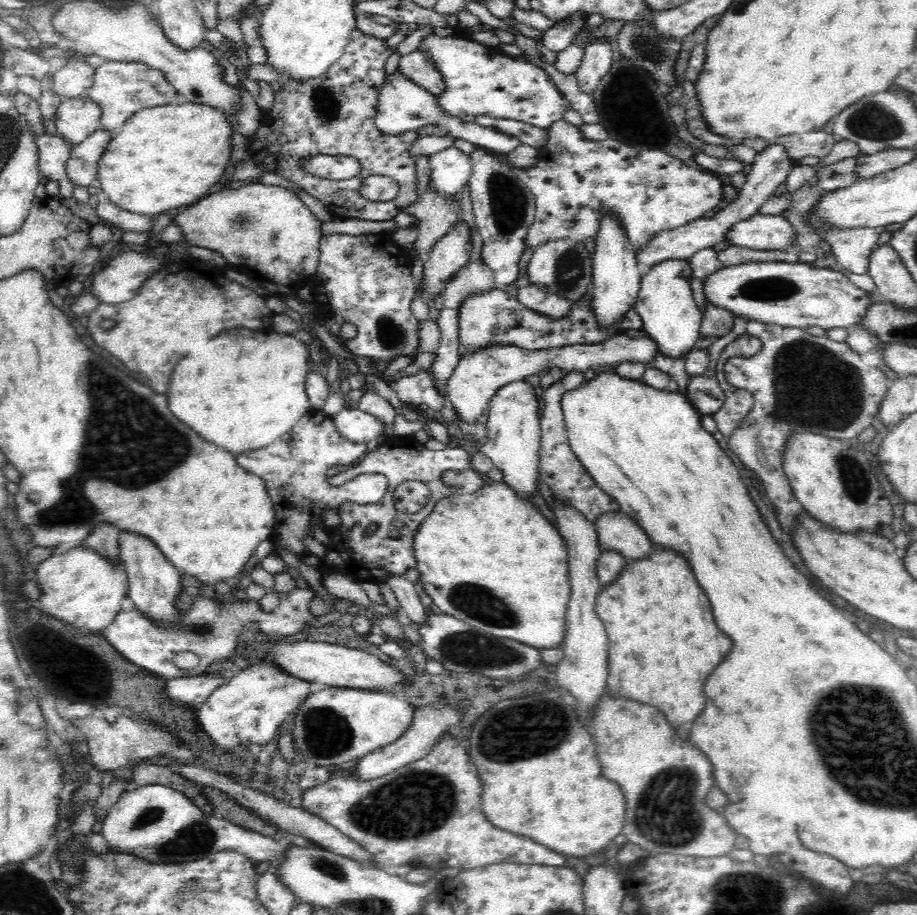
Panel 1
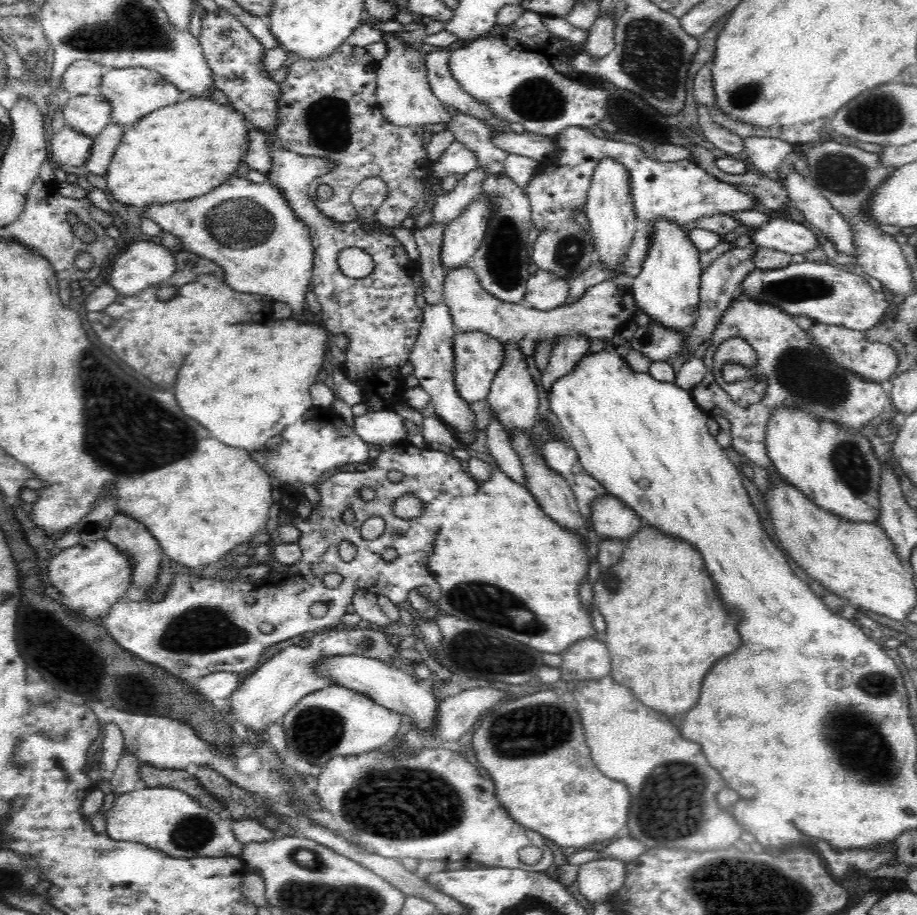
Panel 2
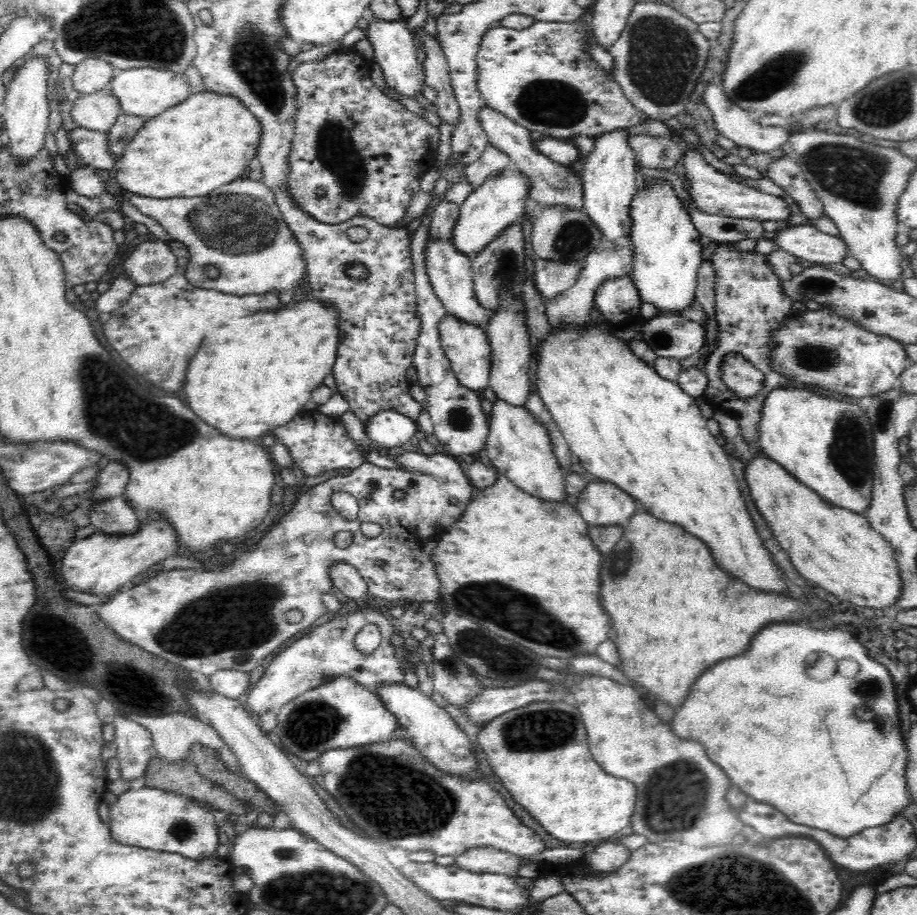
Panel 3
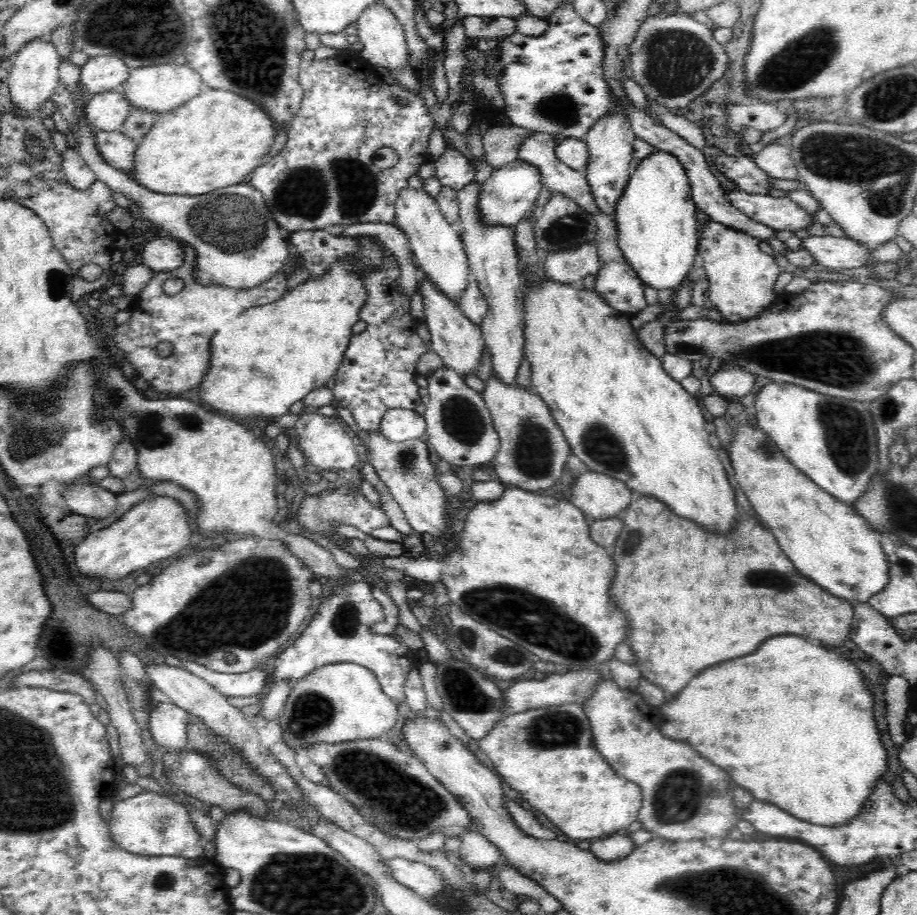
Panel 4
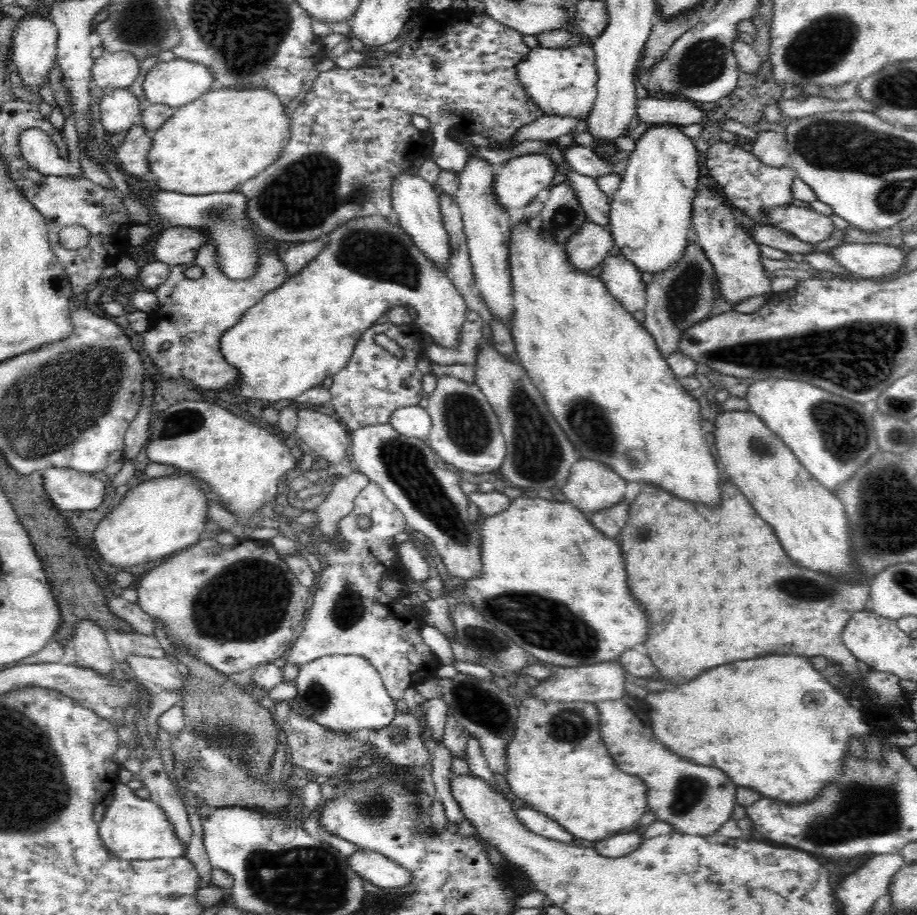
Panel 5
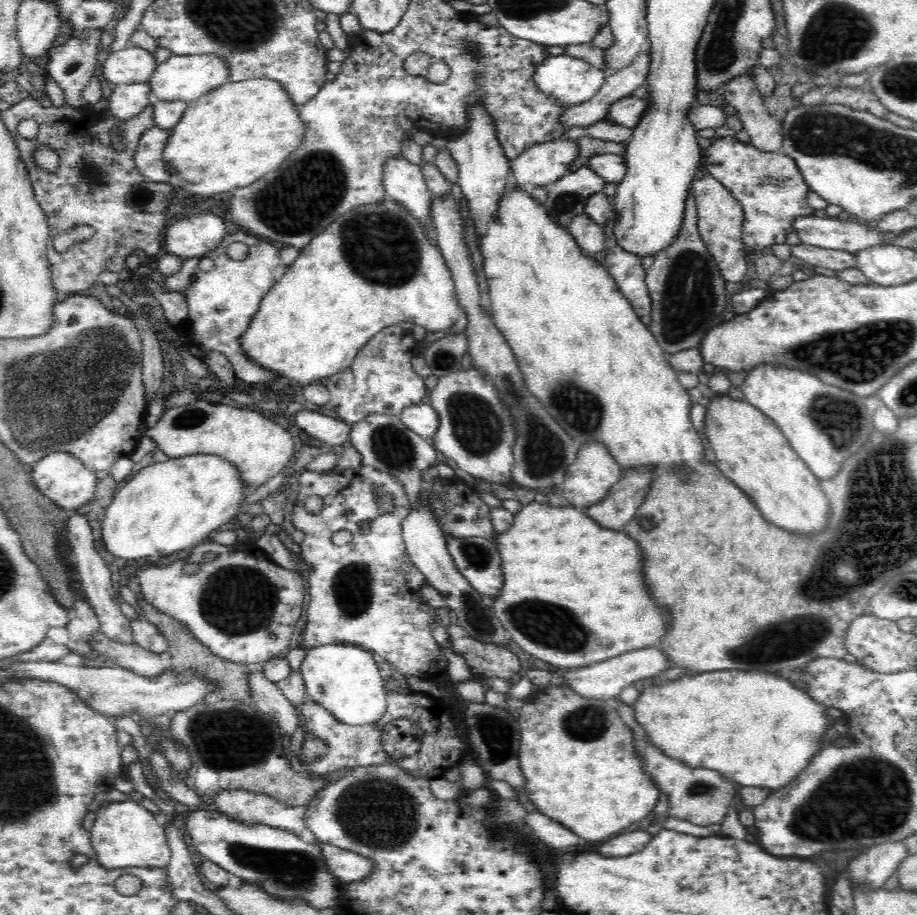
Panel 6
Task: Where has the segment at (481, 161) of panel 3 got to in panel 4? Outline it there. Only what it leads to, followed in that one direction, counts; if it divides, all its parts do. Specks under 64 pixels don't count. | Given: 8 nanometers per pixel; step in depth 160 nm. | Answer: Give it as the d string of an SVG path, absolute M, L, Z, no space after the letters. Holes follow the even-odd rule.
M494 126L482 135L483 158L486 164L498 169L508 162L517 159L517 154L523 140L536 130L528 130L520 126Z

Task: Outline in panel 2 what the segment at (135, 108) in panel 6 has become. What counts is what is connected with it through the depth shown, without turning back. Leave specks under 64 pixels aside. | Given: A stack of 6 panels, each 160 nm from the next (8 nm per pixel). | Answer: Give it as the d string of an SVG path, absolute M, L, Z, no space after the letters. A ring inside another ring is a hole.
M96 92L73 95L63 106L63 115L72 130L95 137L111 122L111 104Z

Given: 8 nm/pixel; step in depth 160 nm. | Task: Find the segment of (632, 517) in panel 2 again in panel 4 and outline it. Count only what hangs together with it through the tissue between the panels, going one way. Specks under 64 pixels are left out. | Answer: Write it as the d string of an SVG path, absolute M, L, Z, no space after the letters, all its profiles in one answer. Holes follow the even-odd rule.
M592 470L575 476L568 490L571 503L594 520L621 516L635 497L621 480Z

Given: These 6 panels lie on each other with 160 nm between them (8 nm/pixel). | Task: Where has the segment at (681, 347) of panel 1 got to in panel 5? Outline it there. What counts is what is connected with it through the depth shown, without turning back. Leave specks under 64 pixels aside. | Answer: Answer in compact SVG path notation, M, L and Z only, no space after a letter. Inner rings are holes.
M658 123L654 127L648 129L636 142L636 148L634 152L631 152L630 158L626 166L626 172L622 173L622 182L619 184L618 190L614 193L610 202L610 212L609 212L609 224L608 229L613 236L613 241L615 242L615 251L620 252L624 255L629 262L632 262L640 273L649 272L652 275L657 273L662 273L663 271L671 270L671 268L676 267L680 262L680 258L684 256L684 250L686 250L686 244L688 244L688 230L690 230L690 223L692 220L692 202L697 194L700 184L698 183L698 158L699 150L694 144L694 140L684 135L677 129L676 124Z

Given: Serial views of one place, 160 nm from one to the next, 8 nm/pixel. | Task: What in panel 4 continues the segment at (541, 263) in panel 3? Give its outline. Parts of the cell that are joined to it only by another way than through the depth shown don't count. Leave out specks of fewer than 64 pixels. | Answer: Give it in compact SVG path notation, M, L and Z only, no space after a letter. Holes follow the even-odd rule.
M596 241L588 242L574 250L547 253L543 276L556 283L581 285L587 276L597 276L603 266L598 259Z

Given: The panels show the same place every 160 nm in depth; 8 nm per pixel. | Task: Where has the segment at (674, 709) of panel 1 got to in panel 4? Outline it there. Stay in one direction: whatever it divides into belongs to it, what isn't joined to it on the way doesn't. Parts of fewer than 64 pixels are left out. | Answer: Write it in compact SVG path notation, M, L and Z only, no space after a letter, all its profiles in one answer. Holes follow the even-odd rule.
M635 495L634 500L630 502L627 508L622 512L621 519L624 526L620 537L612 546L610 554L612 554L612 560L616 564L616 576L612 580L612 586L610 586L610 598L612 602L618 606L622 612L626 612L628 616L628 626L630 626L630 632L628 632L628 638L626 642L629 643L631 649L635 652L635 665L638 666L641 672L642 679L652 684L658 685L666 692L670 694L678 694L686 682L690 682L696 674L700 674L704 668L708 666L714 666L718 662L724 662L724 660L730 660L730 658L738 658L738 656L744 656L744 654L750 654L754 652L766 638L774 636L774 634L798 634L802 638L806 638L808 642L814 642L816 644L824 644L824 646L834 646L834 648L840 648L844 644L845 640L849 637L851 632L851 624L853 621L853 607L854 602L850 602L846 599L842 599L838 596L834 596L829 592L824 592L824 588L816 583L810 584L804 576L800 576L794 568L794 564L788 560L788 555L782 552L782 548L778 546L779 542L772 536L771 532L768 532L763 522L758 521L756 517L746 518L738 524L738 528L734 530L734 534L730 538L724 538L724 536L716 536L716 534L710 534L702 528L698 528L694 522L686 520L686 518L678 518L674 516L665 502L660 502L653 496Z

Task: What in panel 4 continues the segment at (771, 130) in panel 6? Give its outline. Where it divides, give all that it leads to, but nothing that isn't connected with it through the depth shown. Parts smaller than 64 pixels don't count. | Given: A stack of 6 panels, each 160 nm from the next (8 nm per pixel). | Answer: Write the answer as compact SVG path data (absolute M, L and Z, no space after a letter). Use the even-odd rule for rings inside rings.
M772 142L766 145L759 153L754 154L754 161L758 168L774 178L784 180L799 178L797 166L792 160L791 151L778 143Z

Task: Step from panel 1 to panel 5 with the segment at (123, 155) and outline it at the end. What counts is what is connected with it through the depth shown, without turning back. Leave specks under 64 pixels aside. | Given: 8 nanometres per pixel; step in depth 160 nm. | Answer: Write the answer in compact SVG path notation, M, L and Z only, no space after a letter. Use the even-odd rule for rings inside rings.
M215 85L196 100L177 107L174 114L153 132L147 154L150 176L155 178L162 190L182 194L202 195L237 190L240 182L254 178L270 166L290 140L290 121L284 110L282 101L269 90Z

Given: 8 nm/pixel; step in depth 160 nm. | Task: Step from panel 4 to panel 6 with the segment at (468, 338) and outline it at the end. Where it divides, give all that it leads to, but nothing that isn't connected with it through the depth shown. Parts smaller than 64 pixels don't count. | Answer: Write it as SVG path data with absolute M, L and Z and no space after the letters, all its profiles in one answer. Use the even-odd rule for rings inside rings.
M386 198L382 202L378 202L378 204L358 206L358 208L350 210L350 212L354 212L354 216L342 215L342 218L338 218L326 230L311 238L310 244L301 249L300 256L287 268L282 279L262 298L258 312L252 316L246 332L240 336L240 347L242 347L245 357L250 362L259 364L262 368L273 370L277 376L286 378L294 386L307 385L310 382L319 381L325 376L329 377L350 368L352 361L362 346L366 346L374 336L378 335L378 332L382 332L384 328L394 326L396 322L398 324L399 322L412 322L414 325L424 327L427 332L448 331L456 325L456 320L460 318L463 312L456 295L449 267L446 265L443 254L434 241L434 236L430 237L430 233L426 233L426 229L401 204Z

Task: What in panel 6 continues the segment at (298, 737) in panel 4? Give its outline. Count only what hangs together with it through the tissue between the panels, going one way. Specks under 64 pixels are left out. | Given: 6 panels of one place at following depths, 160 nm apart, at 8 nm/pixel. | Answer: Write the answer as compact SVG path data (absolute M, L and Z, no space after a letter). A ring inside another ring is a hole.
M320 644L304 653L299 671L306 685L308 700L323 706L335 716L336 720L344 724L352 726L372 724L372 722L378 722L386 714L385 681L380 675L372 653L367 649L354 644Z

